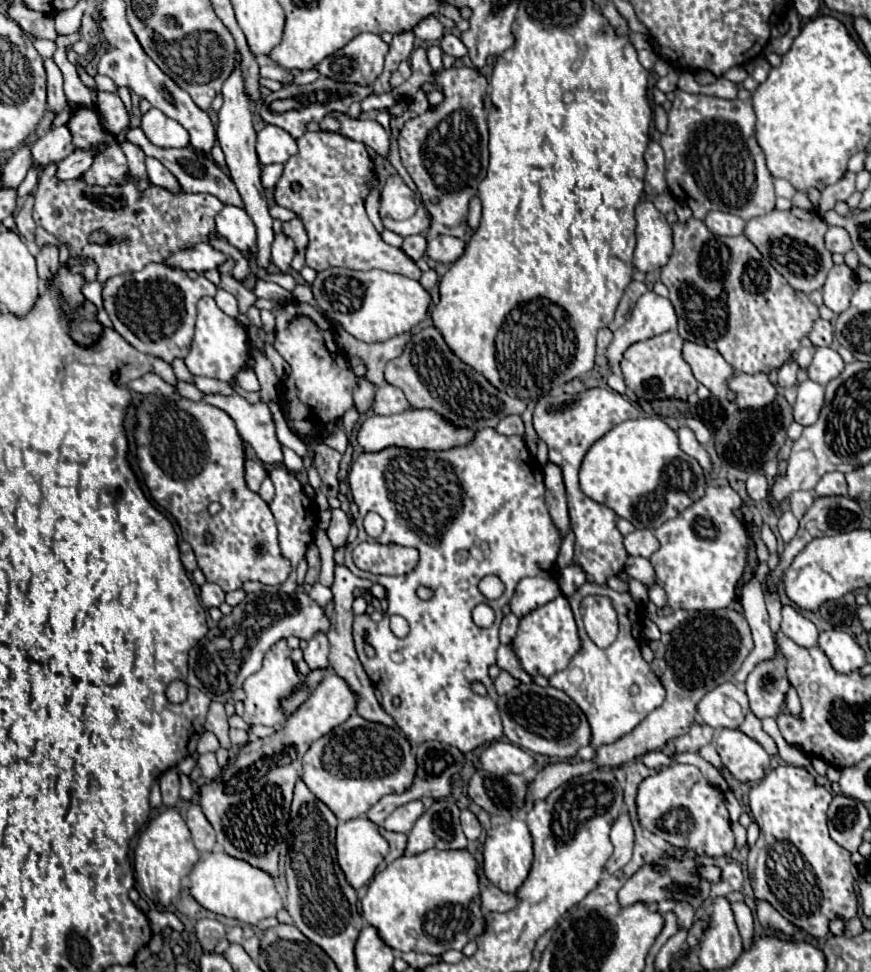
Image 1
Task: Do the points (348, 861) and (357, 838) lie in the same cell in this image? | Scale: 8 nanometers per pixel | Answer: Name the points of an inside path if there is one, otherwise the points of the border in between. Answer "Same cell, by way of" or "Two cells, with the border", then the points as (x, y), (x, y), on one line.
Same cell, by way of (353, 850)

